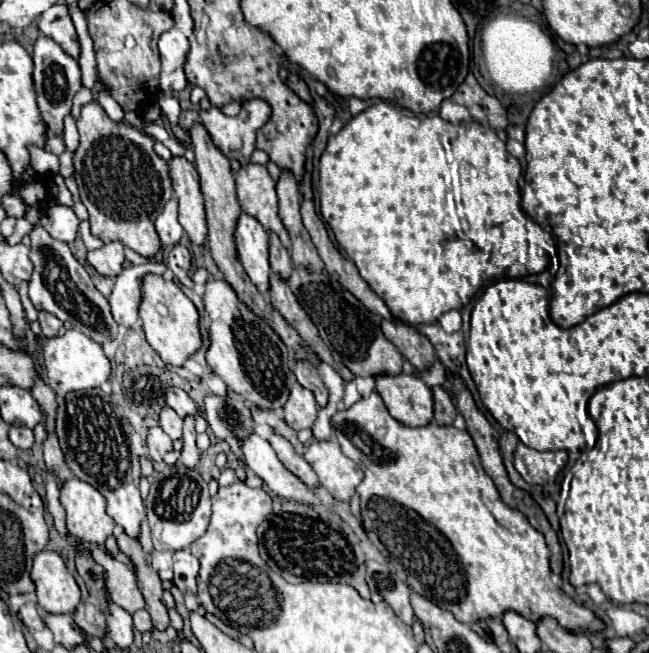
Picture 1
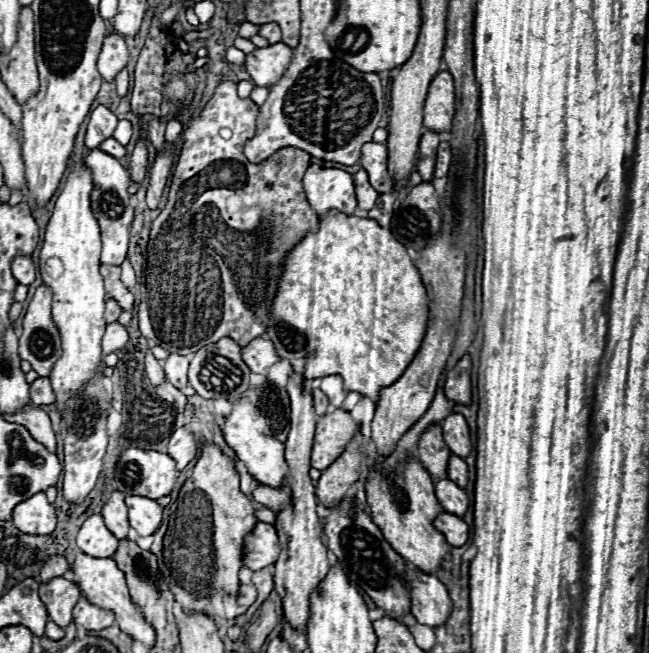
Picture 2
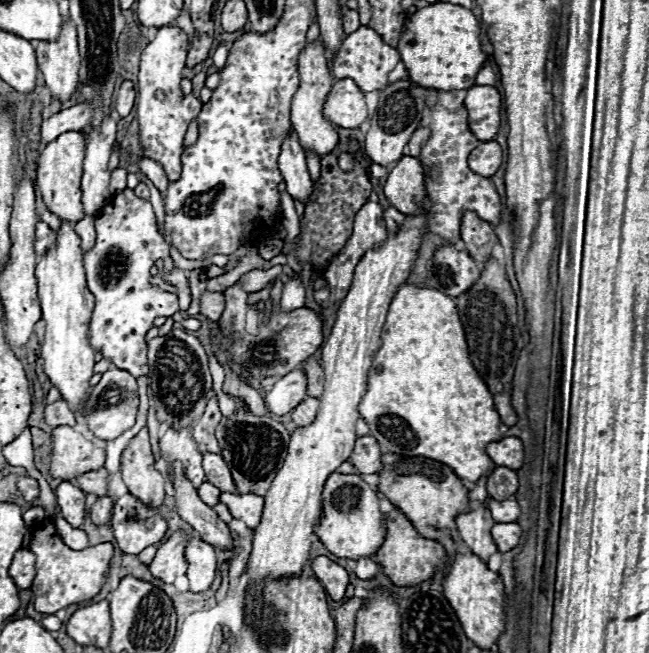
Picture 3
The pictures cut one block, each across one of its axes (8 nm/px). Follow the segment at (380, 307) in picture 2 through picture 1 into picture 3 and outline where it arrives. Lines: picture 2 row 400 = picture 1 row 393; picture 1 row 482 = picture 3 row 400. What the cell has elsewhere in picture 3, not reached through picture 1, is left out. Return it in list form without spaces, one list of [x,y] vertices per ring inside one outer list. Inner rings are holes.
[[[400,286],[380,338],[382,346],[372,358],[372,370],[368,370],[368,390],[358,404],[360,416],[368,422],[370,434],[380,446],[392,454],[438,460],[468,482],[478,482],[488,470],[494,470],[496,466],[486,454],[486,446],[504,438],[500,432],[502,420],[486,382],[470,362],[464,326],[454,300],[432,288]]]

